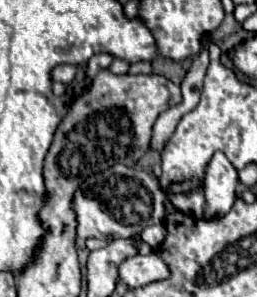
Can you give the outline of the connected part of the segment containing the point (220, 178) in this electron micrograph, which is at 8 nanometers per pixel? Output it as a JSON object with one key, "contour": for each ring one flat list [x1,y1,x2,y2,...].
{"contour":[[217,151,207,165,205,173,205,209,203,217,213,219,213,217,223,217,229,209,231,203,235,203,235,189,237,189,237,169,229,163,229,159]]}

